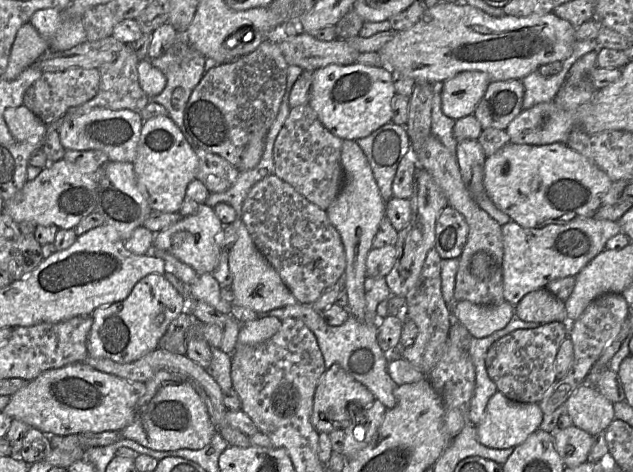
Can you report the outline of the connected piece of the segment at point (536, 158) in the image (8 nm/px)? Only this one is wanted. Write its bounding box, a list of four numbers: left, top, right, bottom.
[484,142,612,228]

